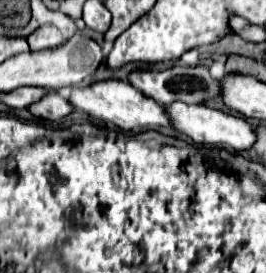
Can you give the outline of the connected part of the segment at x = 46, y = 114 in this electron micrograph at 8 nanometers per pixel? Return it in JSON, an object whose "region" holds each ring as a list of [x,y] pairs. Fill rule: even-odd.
{"region":[[[51,91],[41,101],[33,103],[33,107],[29,107],[29,109],[35,117],[49,119],[49,121],[57,121],[57,119],[63,119],[69,113],[73,113],[73,105],[65,97],[61,97],[57,91]]]}

